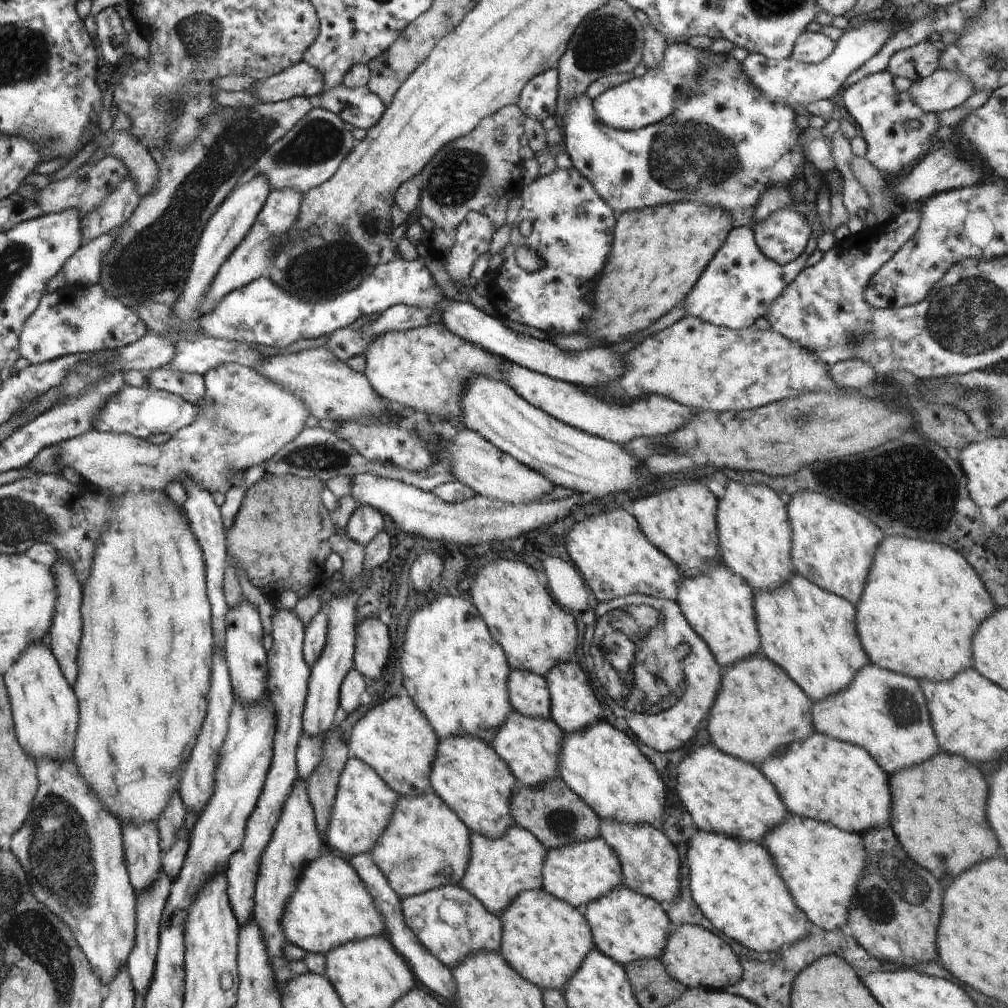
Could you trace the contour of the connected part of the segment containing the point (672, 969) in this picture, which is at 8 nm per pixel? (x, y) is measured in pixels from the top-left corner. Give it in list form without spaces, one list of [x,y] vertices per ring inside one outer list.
[[[681,924],[671,929],[663,954],[659,958],[668,974],[688,989],[725,990],[743,977],[738,955],[723,938],[701,926]]]

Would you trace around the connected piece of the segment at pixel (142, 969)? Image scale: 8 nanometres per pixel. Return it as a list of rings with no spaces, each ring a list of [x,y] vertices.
[[[162,872],[157,882],[148,891],[143,891],[142,893],[135,892],[137,916],[135,945],[130,951],[126,964],[135,994],[145,995],[152,982],[159,949],[159,926],[162,911],[164,910],[166,899],[170,894],[171,884],[173,882],[166,873]]]

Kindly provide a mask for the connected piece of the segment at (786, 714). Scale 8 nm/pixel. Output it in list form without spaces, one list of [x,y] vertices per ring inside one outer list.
[[[760,654],[726,670],[722,673],[721,690],[705,723],[712,744],[716,744],[720,751],[758,768],[779,749],[804,741],[816,733],[813,701],[783,668]]]

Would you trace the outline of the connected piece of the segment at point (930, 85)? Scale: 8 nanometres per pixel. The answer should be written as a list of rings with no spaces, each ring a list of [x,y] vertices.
[[[939,68],[927,78],[914,81],[909,92],[923,112],[940,113],[960,107],[976,88],[964,74]]]

